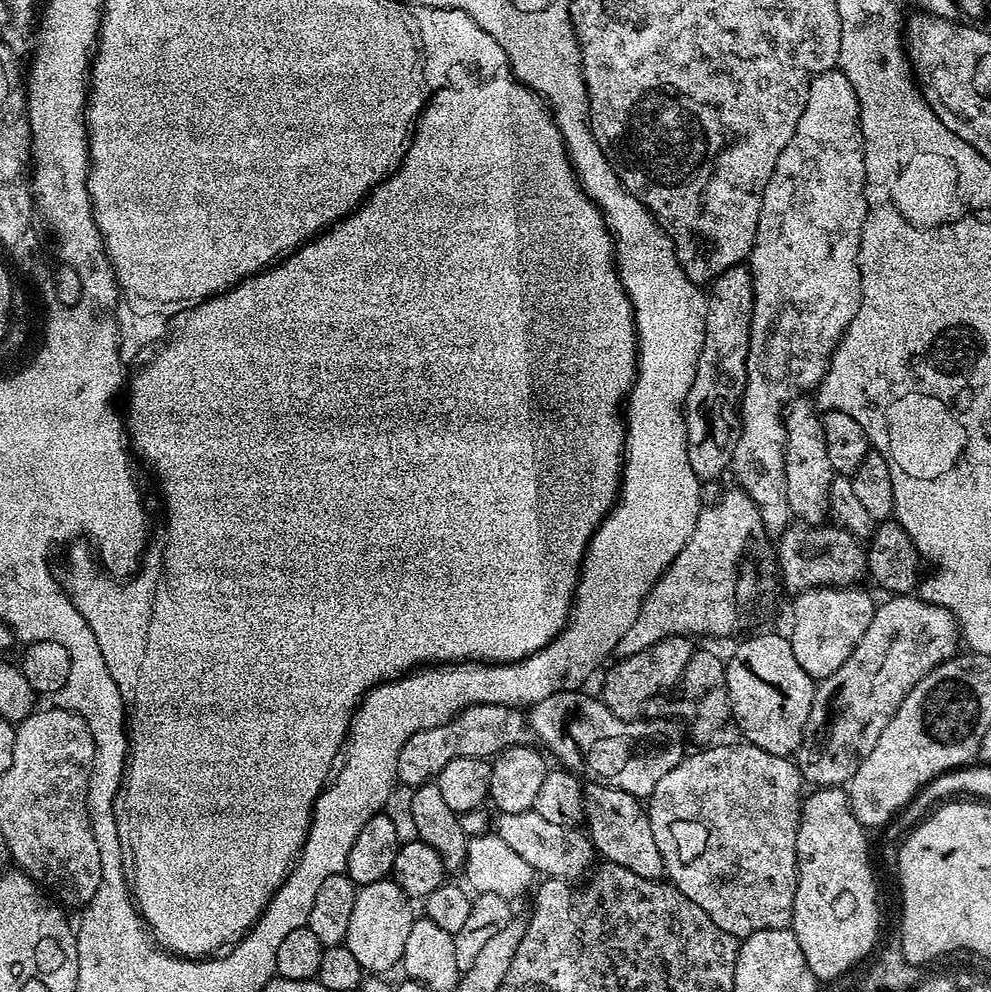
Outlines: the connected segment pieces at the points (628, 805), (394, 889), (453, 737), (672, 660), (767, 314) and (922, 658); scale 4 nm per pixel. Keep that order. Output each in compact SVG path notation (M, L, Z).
M605 784L583 785L584 820L586 835L592 841L597 853L604 855L609 864L626 866L626 870L634 870L634 874L642 874L647 880L659 880L665 875L662 854L658 850L658 842L654 842L654 830L650 830L650 818L645 805L639 799L626 794L617 788Z
M391 878L361 884L356 889L354 910L350 913L350 926L346 926L343 947L358 958L361 968L368 974L387 974L399 965L406 950L406 937L414 919L413 901Z
M475 704L463 708L442 726L422 730L409 738L398 754L396 779L401 785L415 789L429 783L440 773L442 766L454 758L491 758L503 748L511 748L514 744L531 745L533 740L532 730L521 709L501 704Z
M671 636L646 650L642 654L634 654L625 660L616 660L613 668L604 676L604 685L601 686L599 695L602 697L604 704L611 710L614 715L623 720L634 720L641 715L640 712L659 692L675 689L680 683L682 674L686 670L686 662L690 662L694 651L693 641L686 636Z
M839 67L826 70L812 79L810 94L806 98L806 110L802 110L802 118L798 118L798 130L794 130L794 138L786 142L786 150L778 154L778 162L774 166L774 174L770 174L770 182L764 191L760 217L756 227L756 245L752 247L750 271L754 286L754 314L750 326L750 350L746 358L746 386L744 397L740 400L740 437L738 446L734 446L734 458L730 469L736 475L739 491L745 492L758 506L760 526L772 538L778 538L788 528L793 519L790 498L786 498L786 474L784 473L784 443L786 430L784 420L786 409L793 400L803 397L820 387L822 378L830 366L832 356L844 337L844 331L850 326L854 314L858 314L860 305L860 239L864 229L864 215L868 212L866 181L864 178L864 139L860 133L860 103L854 94L854 86L850 86L850 78L840 71Z
M893 595L885 604L876 609L874 618L862 634L862 642L854 646L854 654L834 670L824 680L816 684L814 702L810 706L810 718L806 722L804 740L799 752L795 753L794 763L800 769L801 777L812 786L844 786L851 781L858 766L874 750L878 738L882 738L882 730L890 726L890 718L902 706L906 694L914 690L914 686L932 668L937 668L951 656L957 655L962 644L962 633L955 616L937 604L928 604L919 595Z

